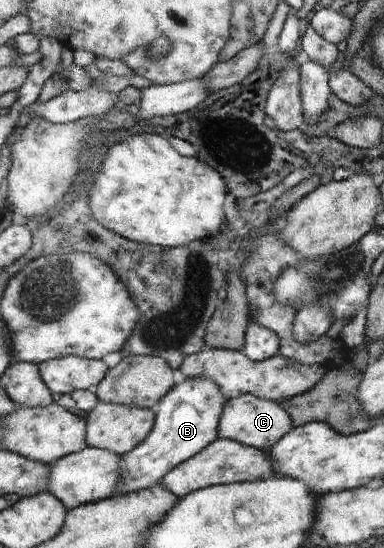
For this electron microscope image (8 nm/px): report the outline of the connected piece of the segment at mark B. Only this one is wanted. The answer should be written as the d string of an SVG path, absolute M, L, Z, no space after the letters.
M209 376L184 378L155 407L154 429L145 441L122 457L122 487L116 494L140 490L163 482L165 474L216 441L228 398Z

